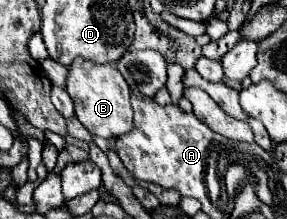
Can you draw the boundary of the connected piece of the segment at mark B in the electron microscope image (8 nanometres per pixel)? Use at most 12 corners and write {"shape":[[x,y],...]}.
{"shape":[[74,59],[66,91],[96,137],[132,129],[130,87],[114,65]]}

